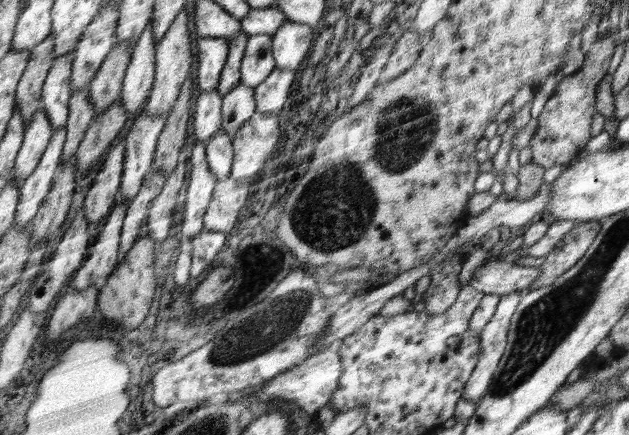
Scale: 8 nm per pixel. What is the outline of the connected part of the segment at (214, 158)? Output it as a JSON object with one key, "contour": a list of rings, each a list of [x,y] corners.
{"contour":[[[220,127],[206,145],[207,161],[211,172],[222,181],[231,175],[233,162],[232,138]]]}

